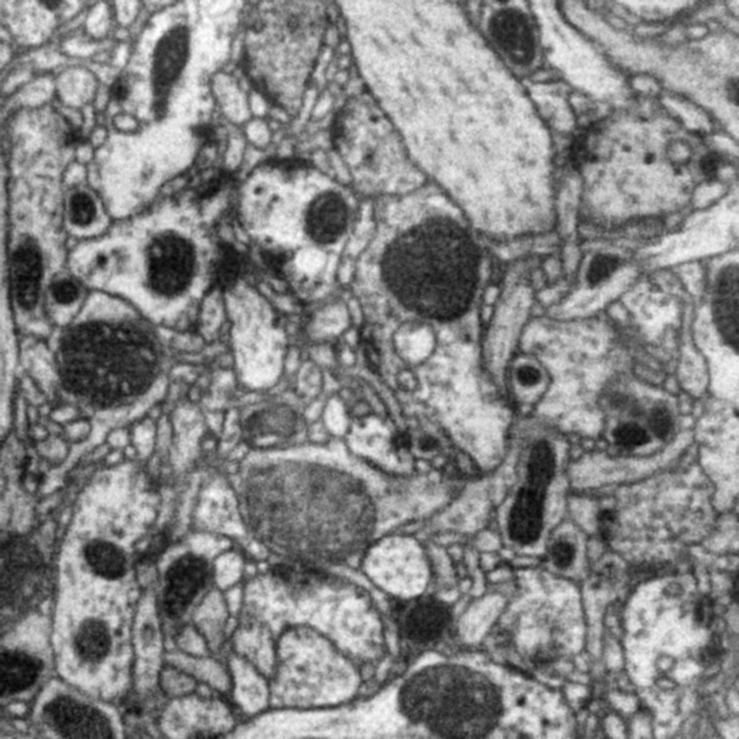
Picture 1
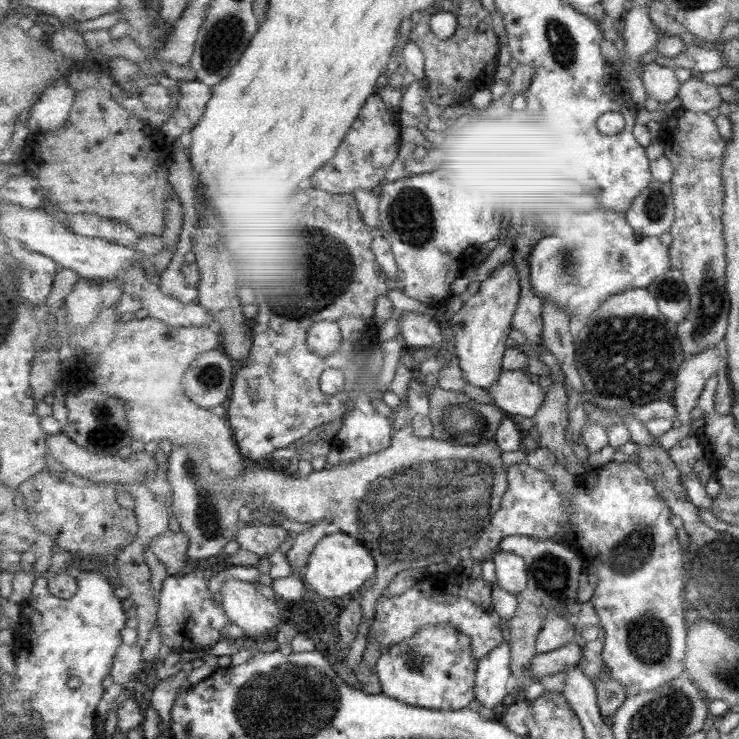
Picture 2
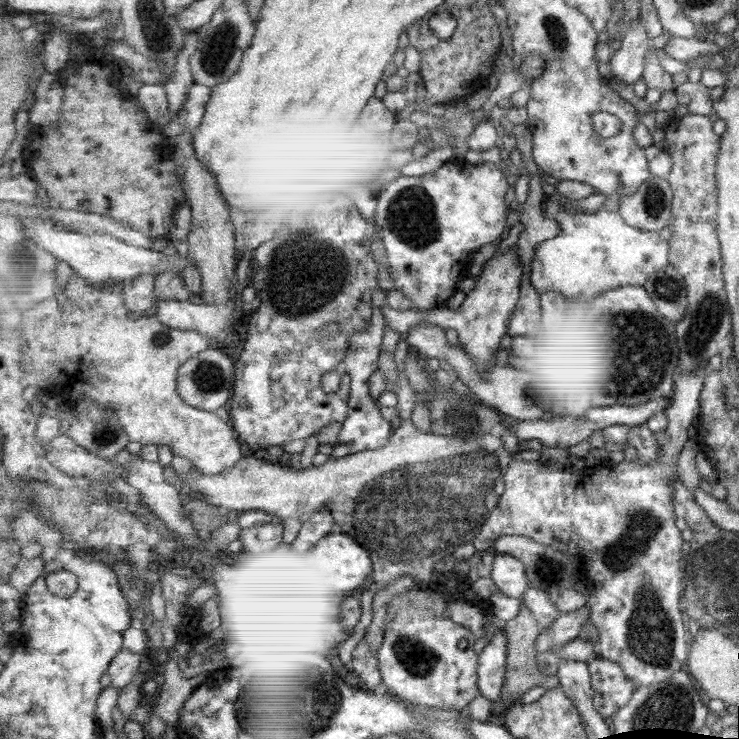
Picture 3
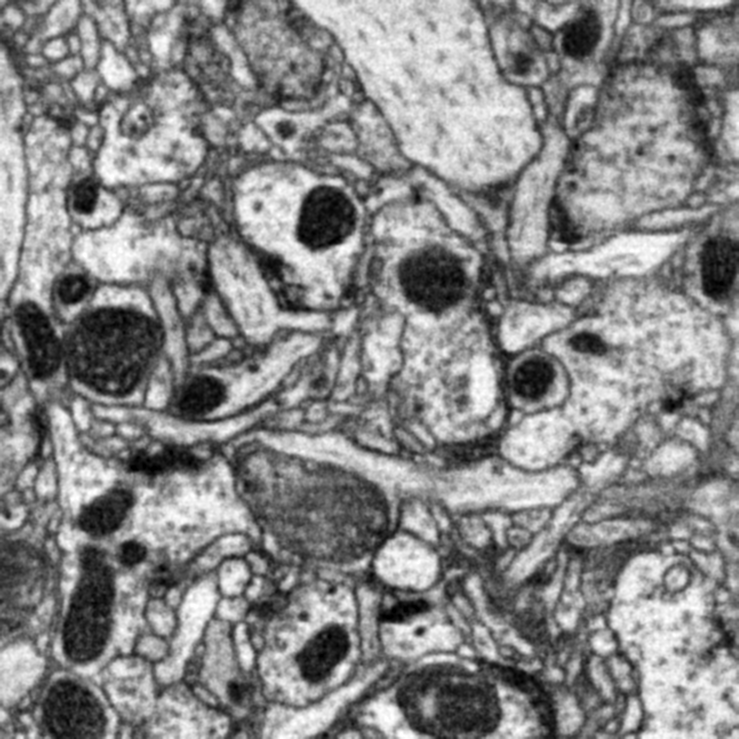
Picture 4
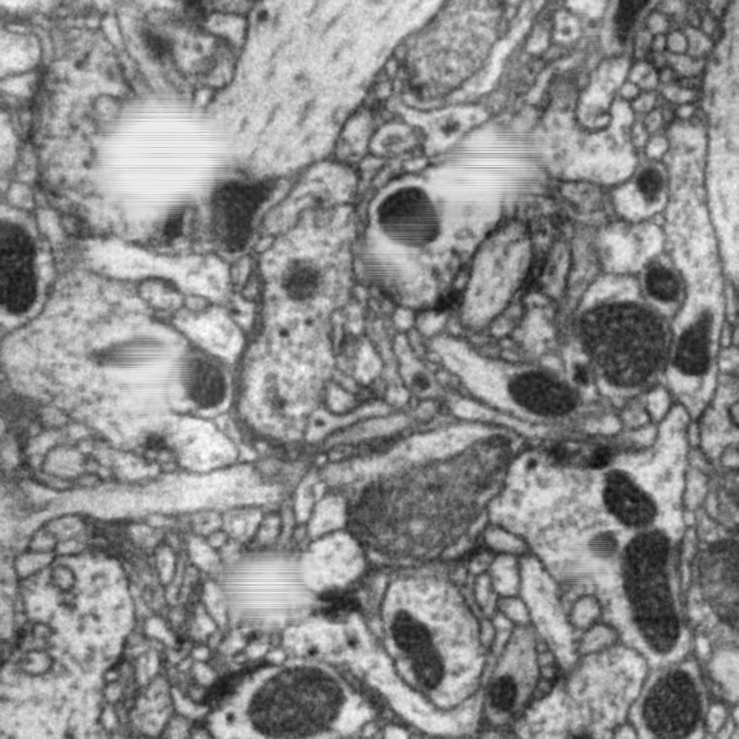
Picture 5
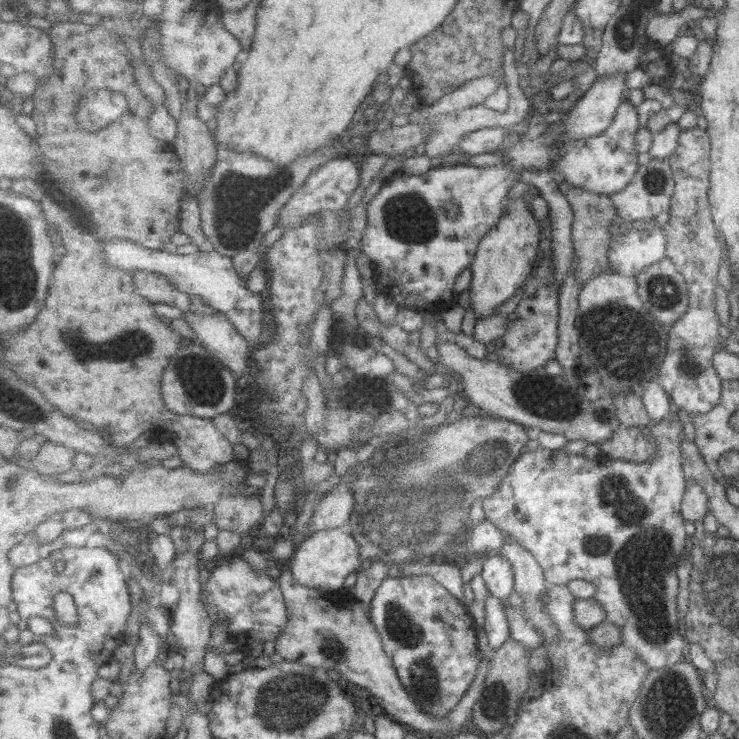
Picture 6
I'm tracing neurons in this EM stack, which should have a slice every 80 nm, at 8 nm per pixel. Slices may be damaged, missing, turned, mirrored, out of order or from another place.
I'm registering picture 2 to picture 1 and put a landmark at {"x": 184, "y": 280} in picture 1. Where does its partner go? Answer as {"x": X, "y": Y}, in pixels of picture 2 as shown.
{"x": 554, "y": 280}

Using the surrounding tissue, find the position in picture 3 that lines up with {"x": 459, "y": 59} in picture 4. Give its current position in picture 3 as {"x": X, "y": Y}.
{"x": 279, "y": 59}

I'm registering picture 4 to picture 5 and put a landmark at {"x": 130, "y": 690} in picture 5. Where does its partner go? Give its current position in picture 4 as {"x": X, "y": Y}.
{"x": 614, "y": 686}

